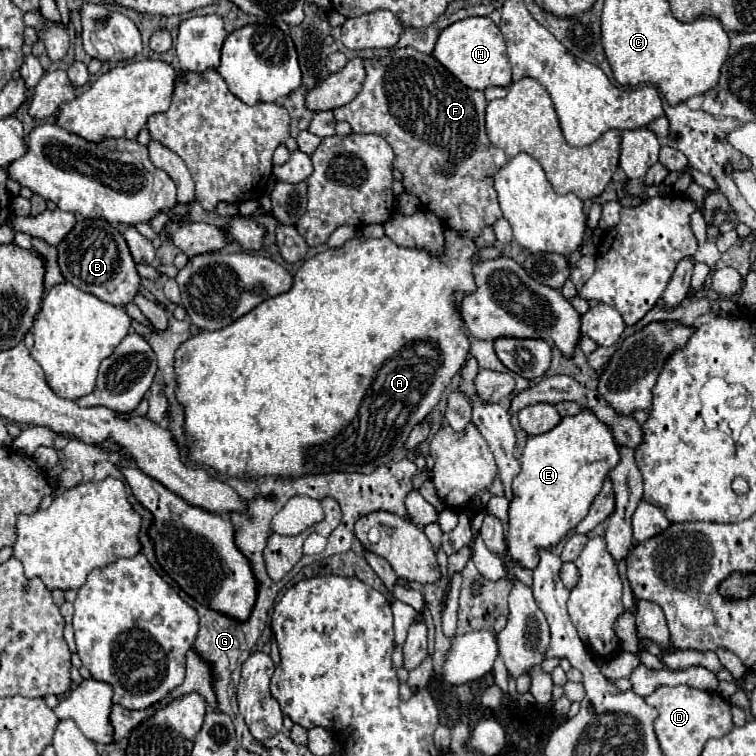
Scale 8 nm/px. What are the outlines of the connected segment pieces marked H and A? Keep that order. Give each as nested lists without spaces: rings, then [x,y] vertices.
[[[466,18],[448,26],[432,52],[432,56],[450,70],[464,86],[472,90],[486,90],[490,86],[508,88],[512,84],[512,68],[506,56],[506,46],[500,28],[490,18]]]
[[[446,228],[446,250],[440,254],[440,256],[432,256],[428,254],[424,248],[404,248],[404,246],[398,246],[396,242],[392,242],[388,236],[382,236],[382,238],[352,238],[348,240],[344,246],[340,248],[328,248],[316,256],[312,256],[310,260],[306,260],[296,276],[294,276],[294,284],[288,292],[280,294],[280,296],[274,296],[274,298],[268,298],[264,300],[260,306],[256,306],[254,310],[250,310],[248,314],[244,314],[240,320],[232,322],[230,326],[222,328],[222,330],[216,330],[216,332],[200,332],[196,336],[192,336],[188,342],[184,342],[178,350],[176,350],[176,374],[178,374],[178,390],[176,390],[176,398],[184,404],[186,408],[186,434],[188,434],[188,444],[190,444],[190,460],[196,462],[196,464],[208,464],[210,468],[214,468],[216,472],[222,472],[222,474],[228,474],[228,476],[238,476],[238,478],[258,478],[258,476],[266,476],[266,474],[274,474],[274,476],[304,476],[304,474],[320,474],[320,472],[340,472],[340,470],[348,470],[348,472],[360,472],[360,474],[372,474],[372,470],[376,470],[376,466],[382,466],[384,462],[390,462],[394,458],[394,454],[402,448],[402,444],[406,442],[408,434],[412,432],[412,428],[422,422],[430,412],[432,408],[438,404],[444,388],[450,384],[450,380],[454,378],[454,374],[462,368],[462,364],[466,362],[468,354],[470,354],[470,336],[468,336],[468,330],[466,330],[466,324],[462,322],[462,314],[460,314],[460,302],[464,296],[476,292],[476,282],[474,282],[474,274],[472,274],[472,268],[476,262],[480,262],[482,258],[478,256],[480,248],[476,246],[476,242],[468,236],[464,236],[462,232],[454,230],[454,228]]]

